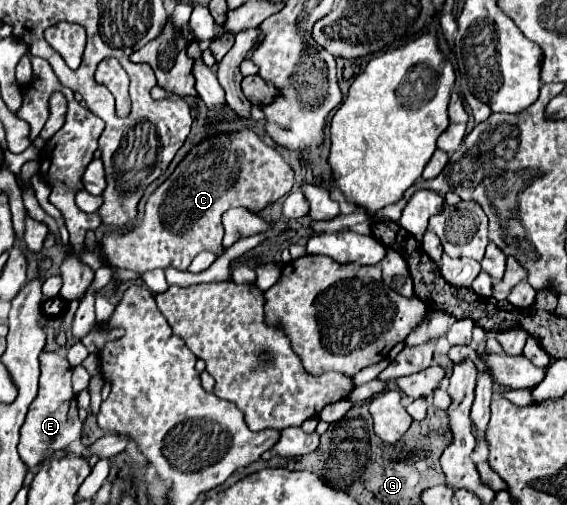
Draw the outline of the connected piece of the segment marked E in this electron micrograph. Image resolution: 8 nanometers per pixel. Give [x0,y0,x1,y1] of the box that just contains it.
[19,352,81,468]

